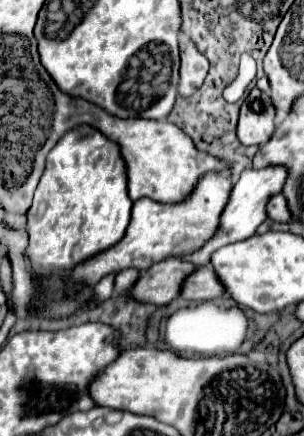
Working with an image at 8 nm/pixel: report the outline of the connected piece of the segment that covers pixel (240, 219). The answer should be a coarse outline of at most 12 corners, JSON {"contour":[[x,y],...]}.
{"contour":[[283,166],[245,170],[213,238],[183,258],[207,264],[221,246],[255,234]]}

